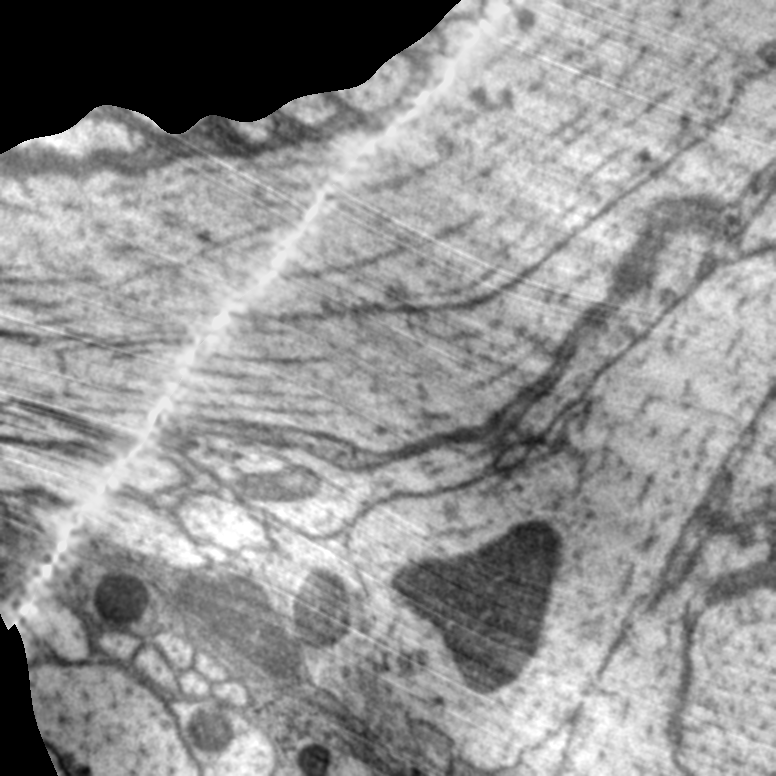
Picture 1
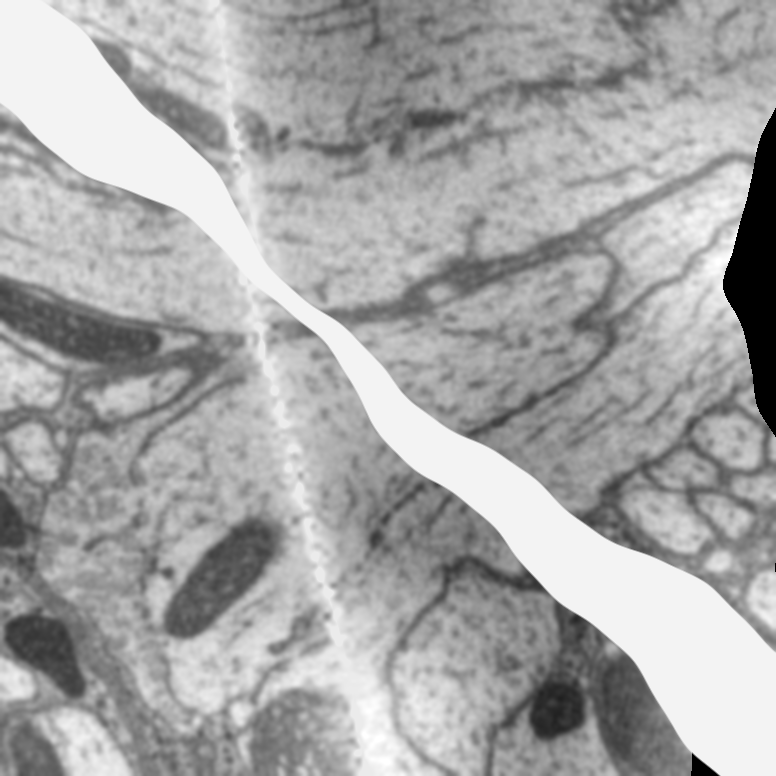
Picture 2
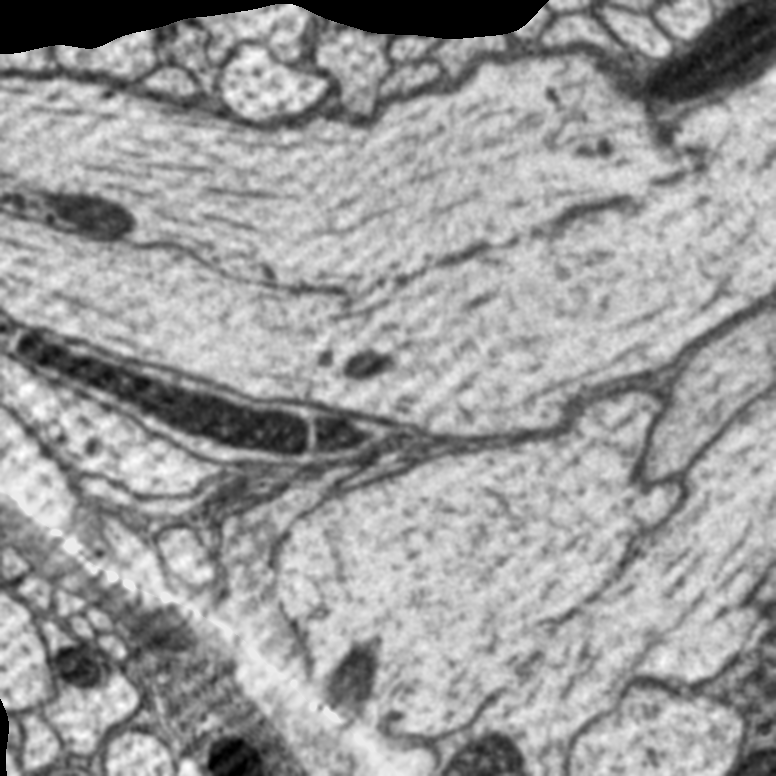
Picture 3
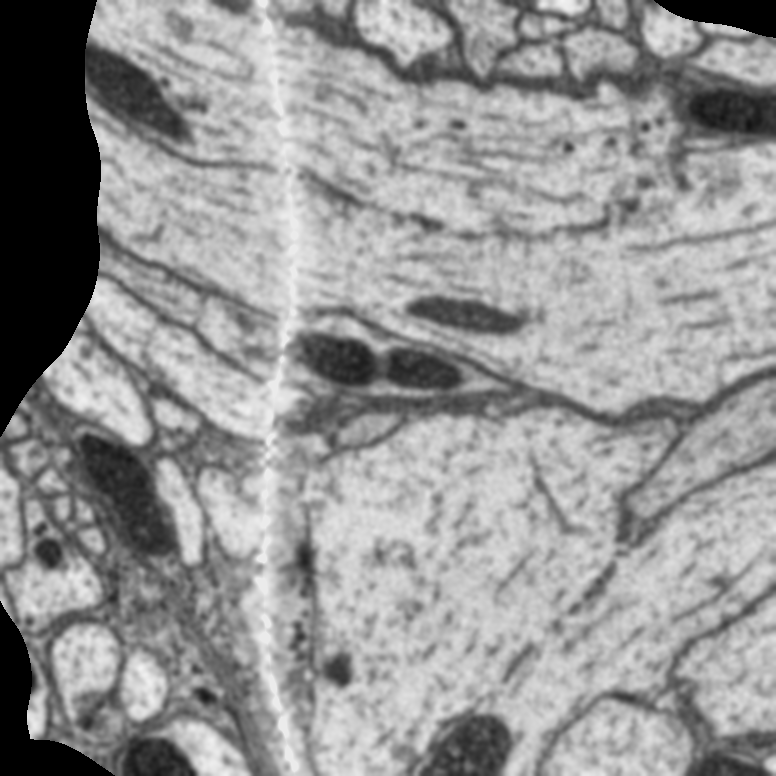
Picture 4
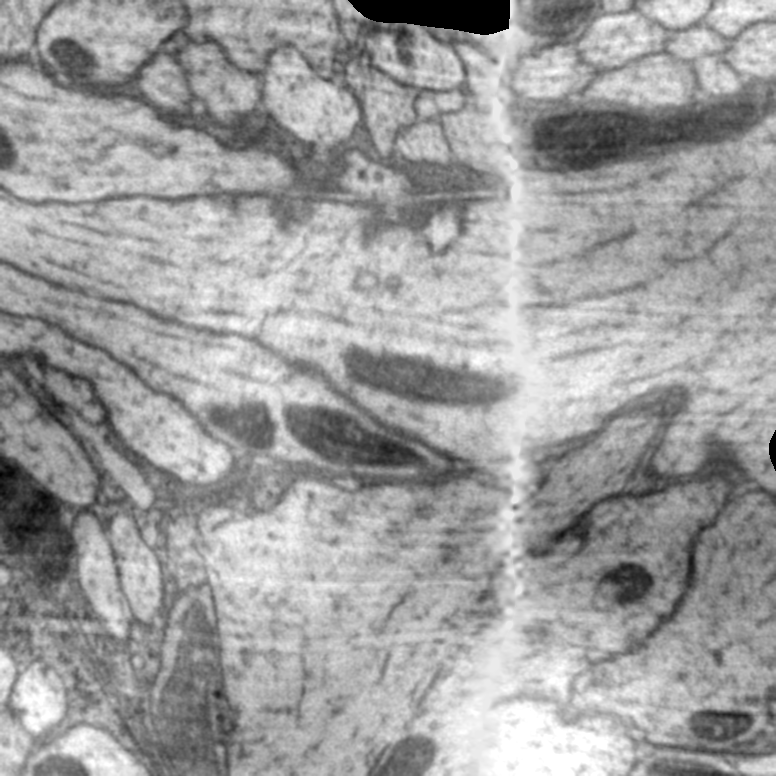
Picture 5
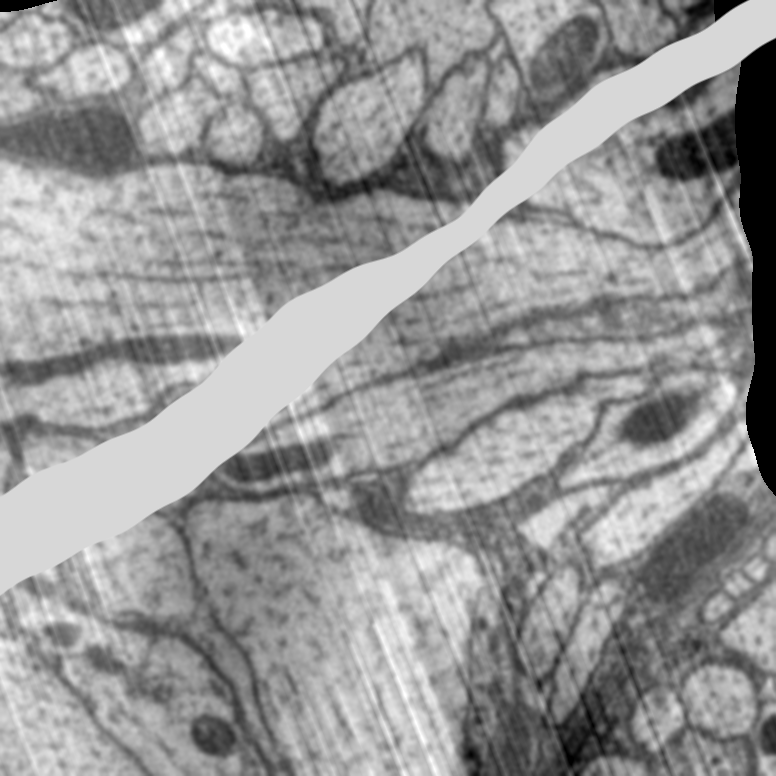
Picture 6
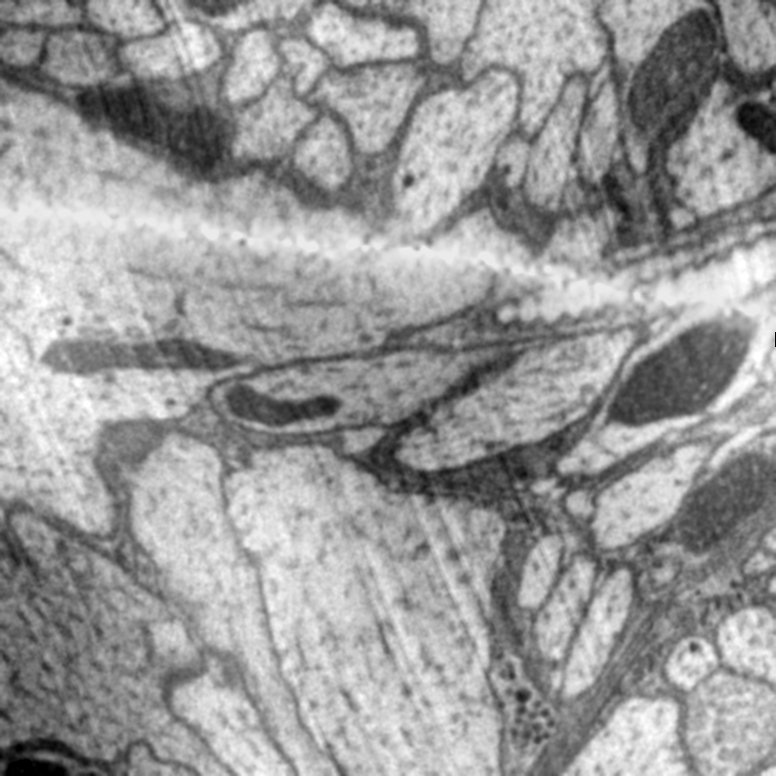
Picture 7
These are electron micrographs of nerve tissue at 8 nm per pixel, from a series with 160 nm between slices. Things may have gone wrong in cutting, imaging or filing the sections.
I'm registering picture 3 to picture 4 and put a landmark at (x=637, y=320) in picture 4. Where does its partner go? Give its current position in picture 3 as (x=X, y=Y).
(x=546, y=319)

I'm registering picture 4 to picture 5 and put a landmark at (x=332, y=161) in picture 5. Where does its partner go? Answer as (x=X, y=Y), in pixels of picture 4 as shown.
(x=439, y=109)

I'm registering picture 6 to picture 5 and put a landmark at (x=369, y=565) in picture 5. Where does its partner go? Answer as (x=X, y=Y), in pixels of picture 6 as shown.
(x=314, y=581)

